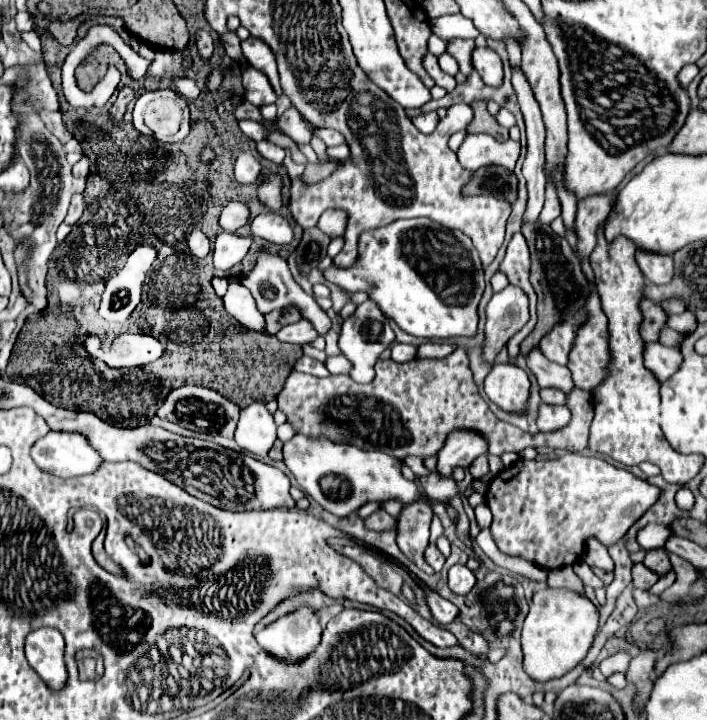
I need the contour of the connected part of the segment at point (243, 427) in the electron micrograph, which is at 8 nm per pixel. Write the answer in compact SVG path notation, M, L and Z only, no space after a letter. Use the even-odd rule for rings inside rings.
M252 402L240 412L236 442L241 450L256 459L266 458L276 440L276 424L262 402ZM270 428L270 430L266 430Z

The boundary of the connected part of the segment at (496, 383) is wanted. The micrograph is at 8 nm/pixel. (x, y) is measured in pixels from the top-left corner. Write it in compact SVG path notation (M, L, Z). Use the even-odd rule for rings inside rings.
M496 364L484 382L484 392L498 408L510 414L524 414L530 398L528 374L516 364Z

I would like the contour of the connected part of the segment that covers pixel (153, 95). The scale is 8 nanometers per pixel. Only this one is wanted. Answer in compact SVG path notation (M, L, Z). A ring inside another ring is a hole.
M176 90L146 92L134 106L134 128L160 142L178 142L188 136L188 102Z

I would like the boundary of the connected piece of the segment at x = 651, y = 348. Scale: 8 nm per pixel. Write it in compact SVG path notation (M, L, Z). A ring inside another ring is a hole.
M646 342L644 344L644 366L656 376L656 380L664 382L680 366L680 350L662 346L660 342Z

